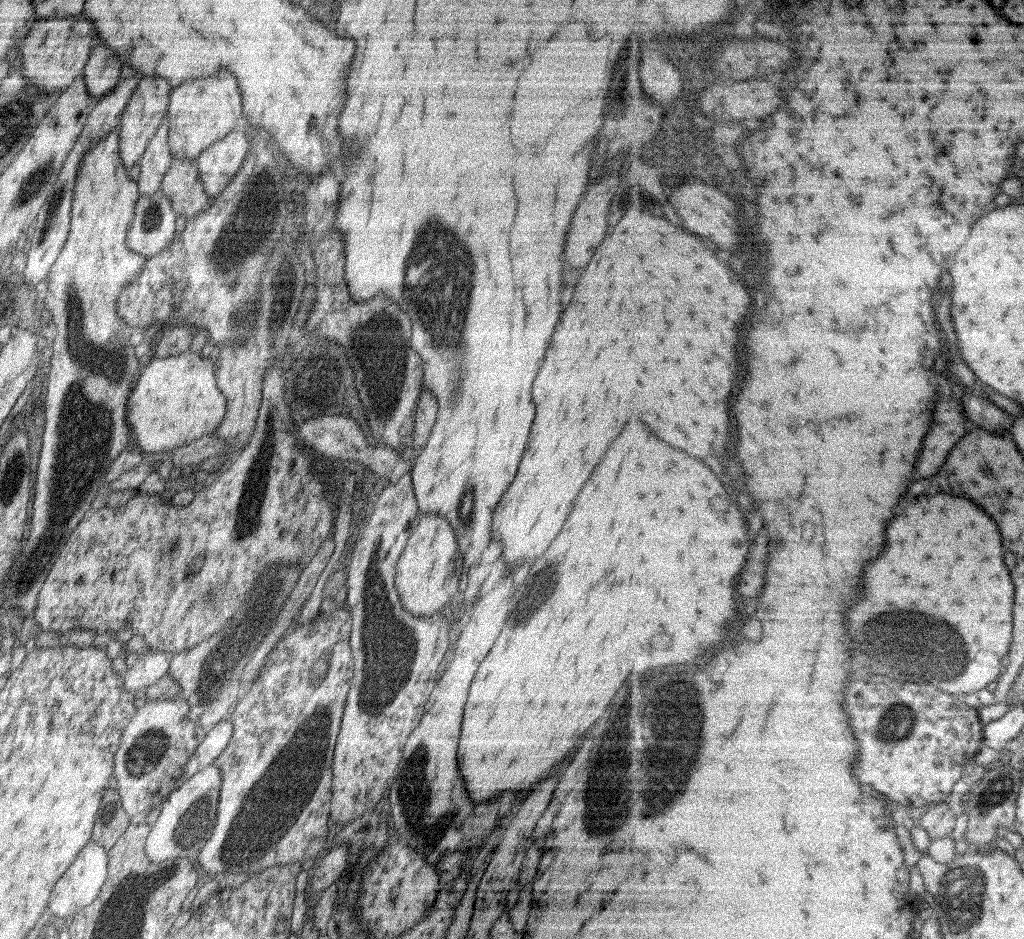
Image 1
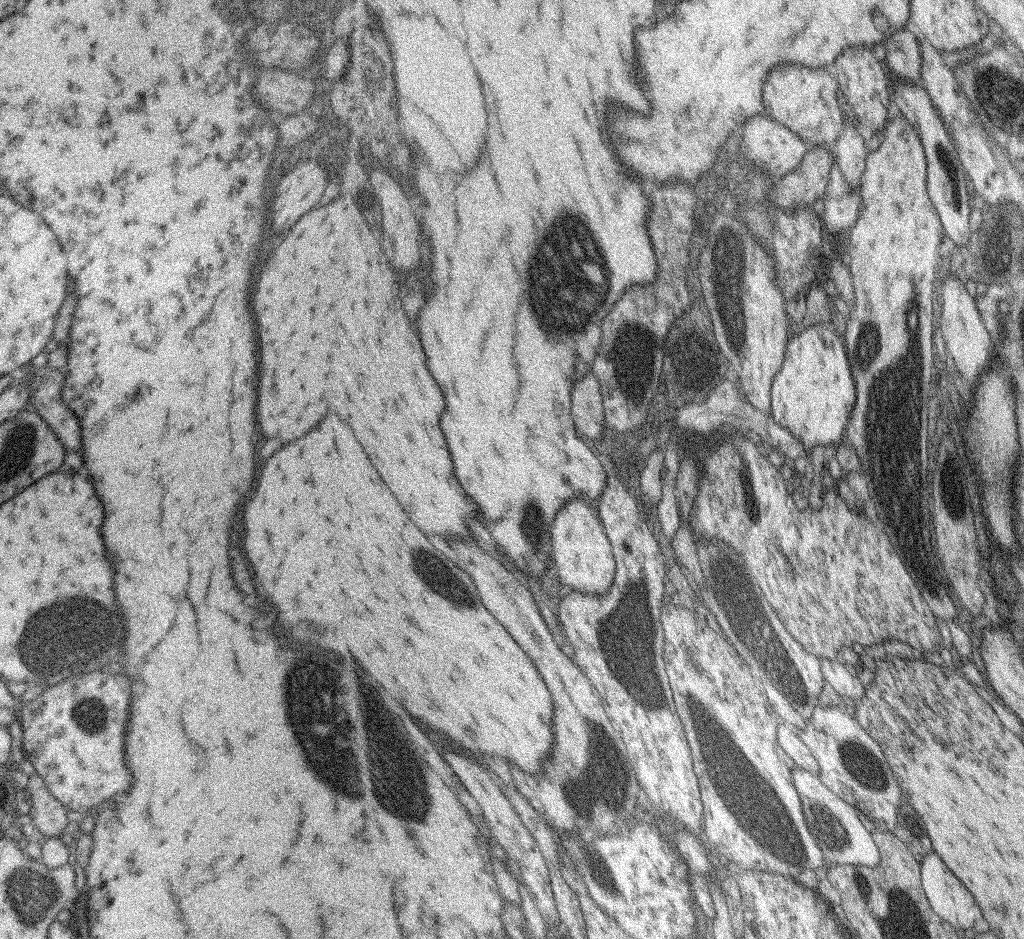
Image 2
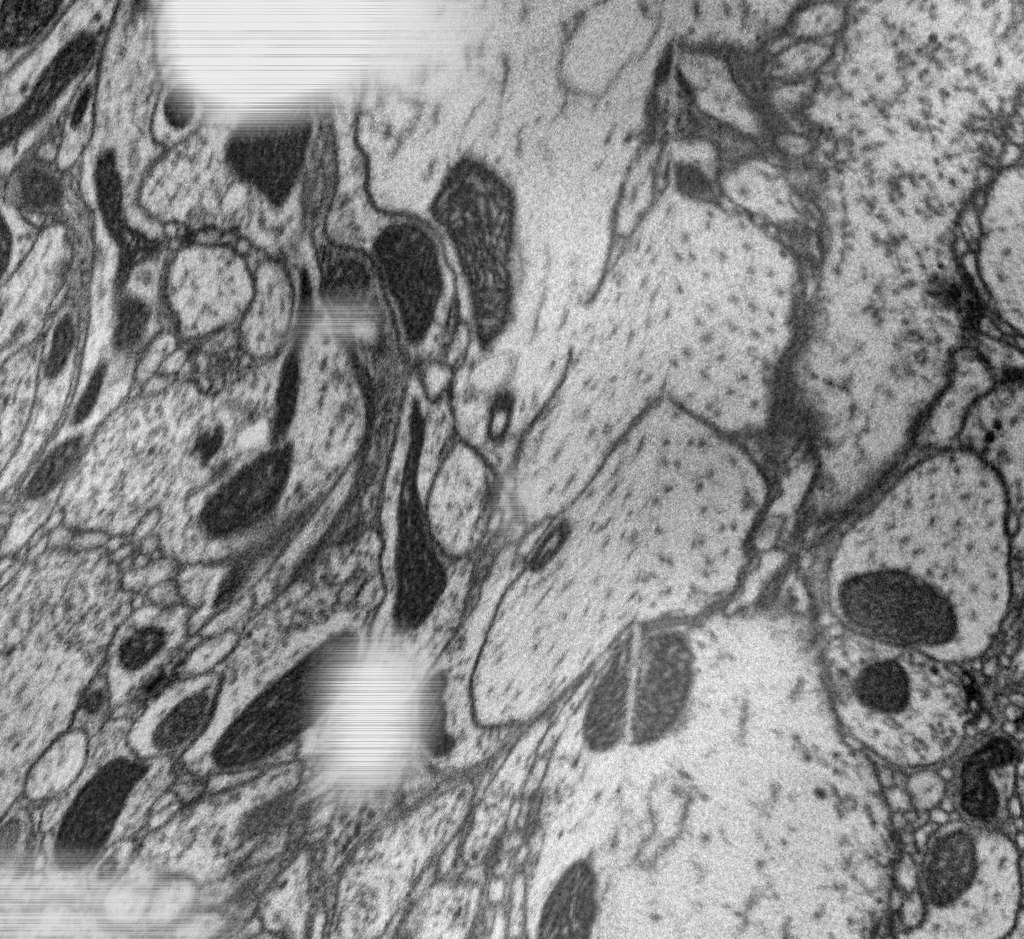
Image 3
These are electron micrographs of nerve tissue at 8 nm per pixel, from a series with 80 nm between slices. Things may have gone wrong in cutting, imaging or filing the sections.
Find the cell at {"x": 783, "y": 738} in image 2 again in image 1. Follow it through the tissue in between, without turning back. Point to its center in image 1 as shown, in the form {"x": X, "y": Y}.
{"x": 212, "y": 743}

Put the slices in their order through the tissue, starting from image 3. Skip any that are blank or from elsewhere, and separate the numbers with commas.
3, 1, 2

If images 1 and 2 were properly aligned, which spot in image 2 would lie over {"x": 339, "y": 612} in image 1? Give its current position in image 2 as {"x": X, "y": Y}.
{"x": 667, "y": 599}

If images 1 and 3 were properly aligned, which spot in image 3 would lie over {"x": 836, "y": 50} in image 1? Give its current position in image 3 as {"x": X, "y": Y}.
{"x": 865, "y": 5}

